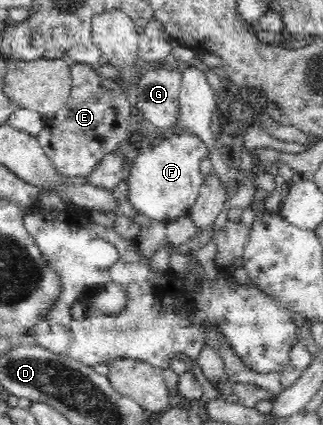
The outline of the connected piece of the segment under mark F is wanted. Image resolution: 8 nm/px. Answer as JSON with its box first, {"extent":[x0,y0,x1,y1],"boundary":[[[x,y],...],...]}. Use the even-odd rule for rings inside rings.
{"extent":[126,132,210,224],"boundary":[[[176,132],[161,136],[153,142],[152,148],[140,153],[132,164],[126,180],[129,202],[138,213],[166,224],[190,215],[201,196],[201,190],[209,184],[210,174],[206,176],[200,170],[200,164],[208,154],[206,144],[198,136]]]}

